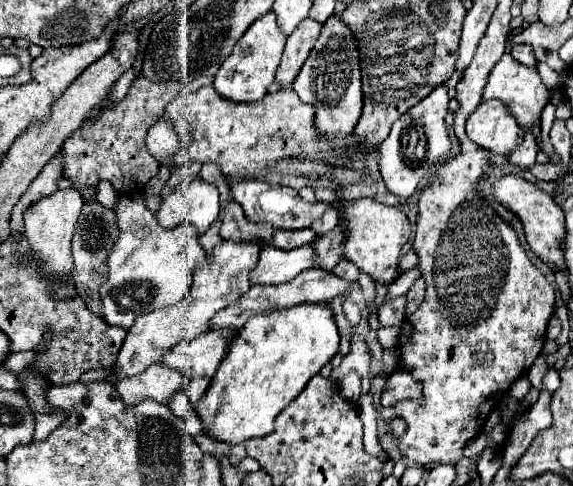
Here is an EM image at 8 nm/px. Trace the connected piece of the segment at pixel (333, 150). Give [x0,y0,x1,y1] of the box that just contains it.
[165,85,365,175]

